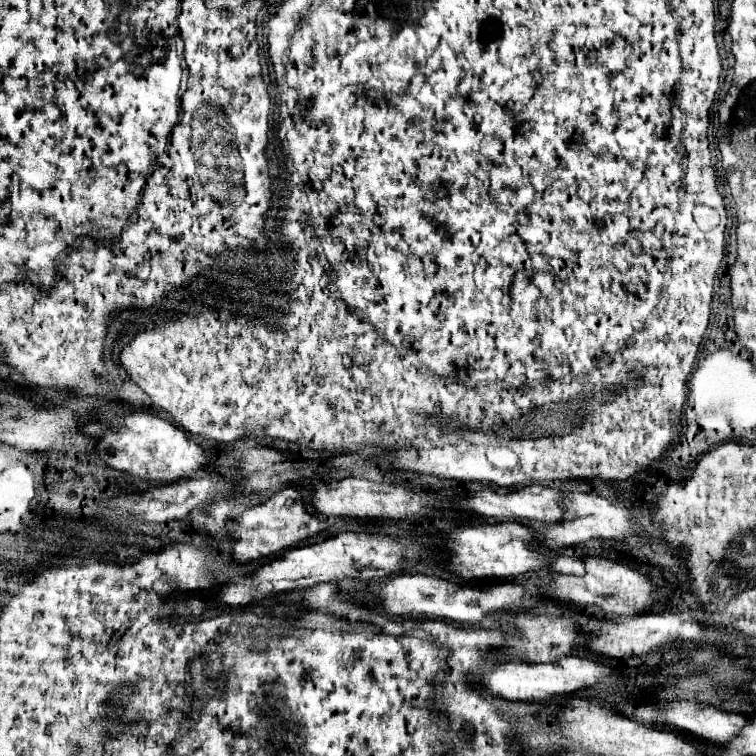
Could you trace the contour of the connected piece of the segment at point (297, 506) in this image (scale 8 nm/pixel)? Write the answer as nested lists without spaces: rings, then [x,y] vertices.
[[[286,487],[286,489],[278,491],[268,501],[248,509],[244,515],[238,515],[236,519],[232,519],[228,523],[228,531],[236,539],[236,543],[232,547],[234,559],[242,561],[242,563],[282,553],[282,551],[294,547],[296,543],[318,535],[324,529],[326,529],[326,523],[306,511],[306,501],[296,487]]]

